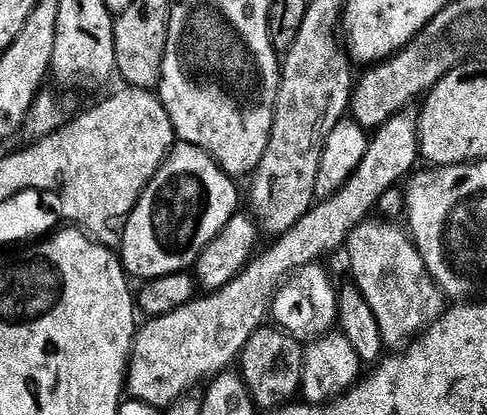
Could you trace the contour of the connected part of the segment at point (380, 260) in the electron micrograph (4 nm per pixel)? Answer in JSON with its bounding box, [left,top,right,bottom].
[347,217,447,349]

